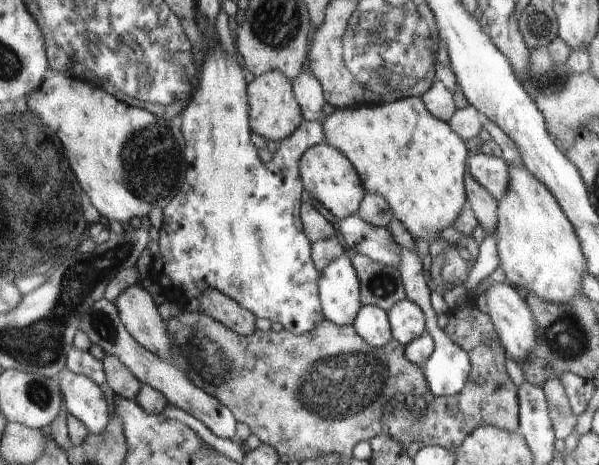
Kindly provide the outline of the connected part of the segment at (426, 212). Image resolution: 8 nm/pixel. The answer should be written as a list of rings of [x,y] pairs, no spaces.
[[[421,97],[394,100],[390,104],[362,104],[361,106],[352,106],[352,108],[338,108],[328,117],[325,117],[321,125],[324,131],[324,142],[332,145],[332,148],[339,149],[340,152],[344,153],[344,156],[348,157],[348,160],[355,166],[356,172],[359,173],[359,178],[363,182],[363,188],[366,188],[372,194],[380,194],[390,204],[394,217],[410,232],[414,240],[424,240],[424,242],[434,240],[444,228],[452,226],[459,218],[460,212],[463,212],[464,204],[468,203],[467,194],[464,194],[464,184],[462,184],[462,176],[464,176],[464,170],[466,170],[466,146],[460,140],[459,134],[456,134],[454,130],[450,130],[450,124],[440,120],[438,117],[432,116],[431,111]]]

